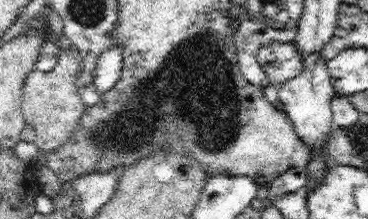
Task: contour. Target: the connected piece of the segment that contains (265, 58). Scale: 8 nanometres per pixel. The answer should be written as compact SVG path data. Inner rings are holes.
M270 42L257 51L256 59L267 75L263 88L292 79L303 70L303 59L292 42Z

